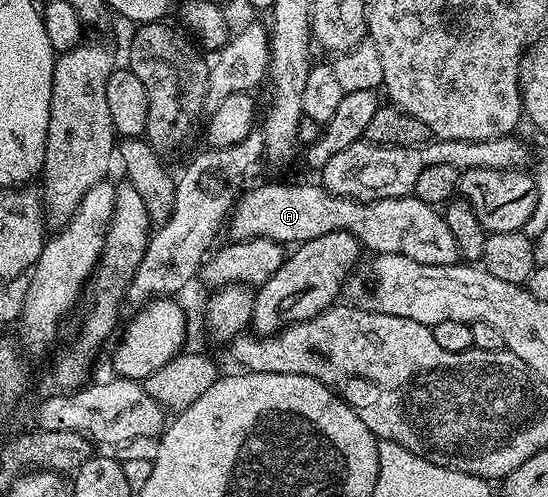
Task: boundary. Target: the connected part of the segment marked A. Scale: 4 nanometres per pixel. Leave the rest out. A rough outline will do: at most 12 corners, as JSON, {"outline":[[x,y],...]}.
{"outline":[[258,185],[234,241],[351,233],[371,254],[459,264],[445,216],[413,195],[353,201],[314,185]]}

